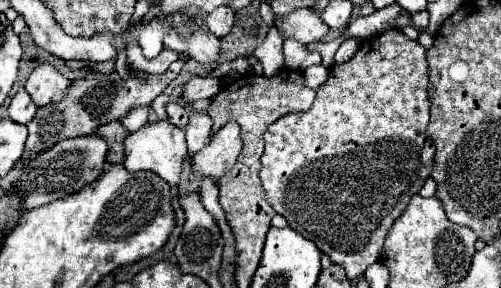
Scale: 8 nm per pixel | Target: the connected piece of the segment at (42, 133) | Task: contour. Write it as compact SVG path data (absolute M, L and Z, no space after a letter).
M174 61L166 73L150 75L148 81L140 81L134 75L128 81L124 81L124 79L120 79L118 73L110 73L110 75L102 75L102 73L94 73L94 71L88 73L84 79L78 79L76 83L70 85L68 97L64 97L64 101L38 109L36 117L26 125L28 139L26 139L26 149L20 159L26 163L26 161L34 159L40 151L48 151L50 147L54 147L58 141L64 141L70 137L80 137L80 135L90 135L100 125L104 125L108 121L118 121L130 109L140 107L140 105L150 105L170 85L170 81L182 71L184 65L186 65L184 61Z

